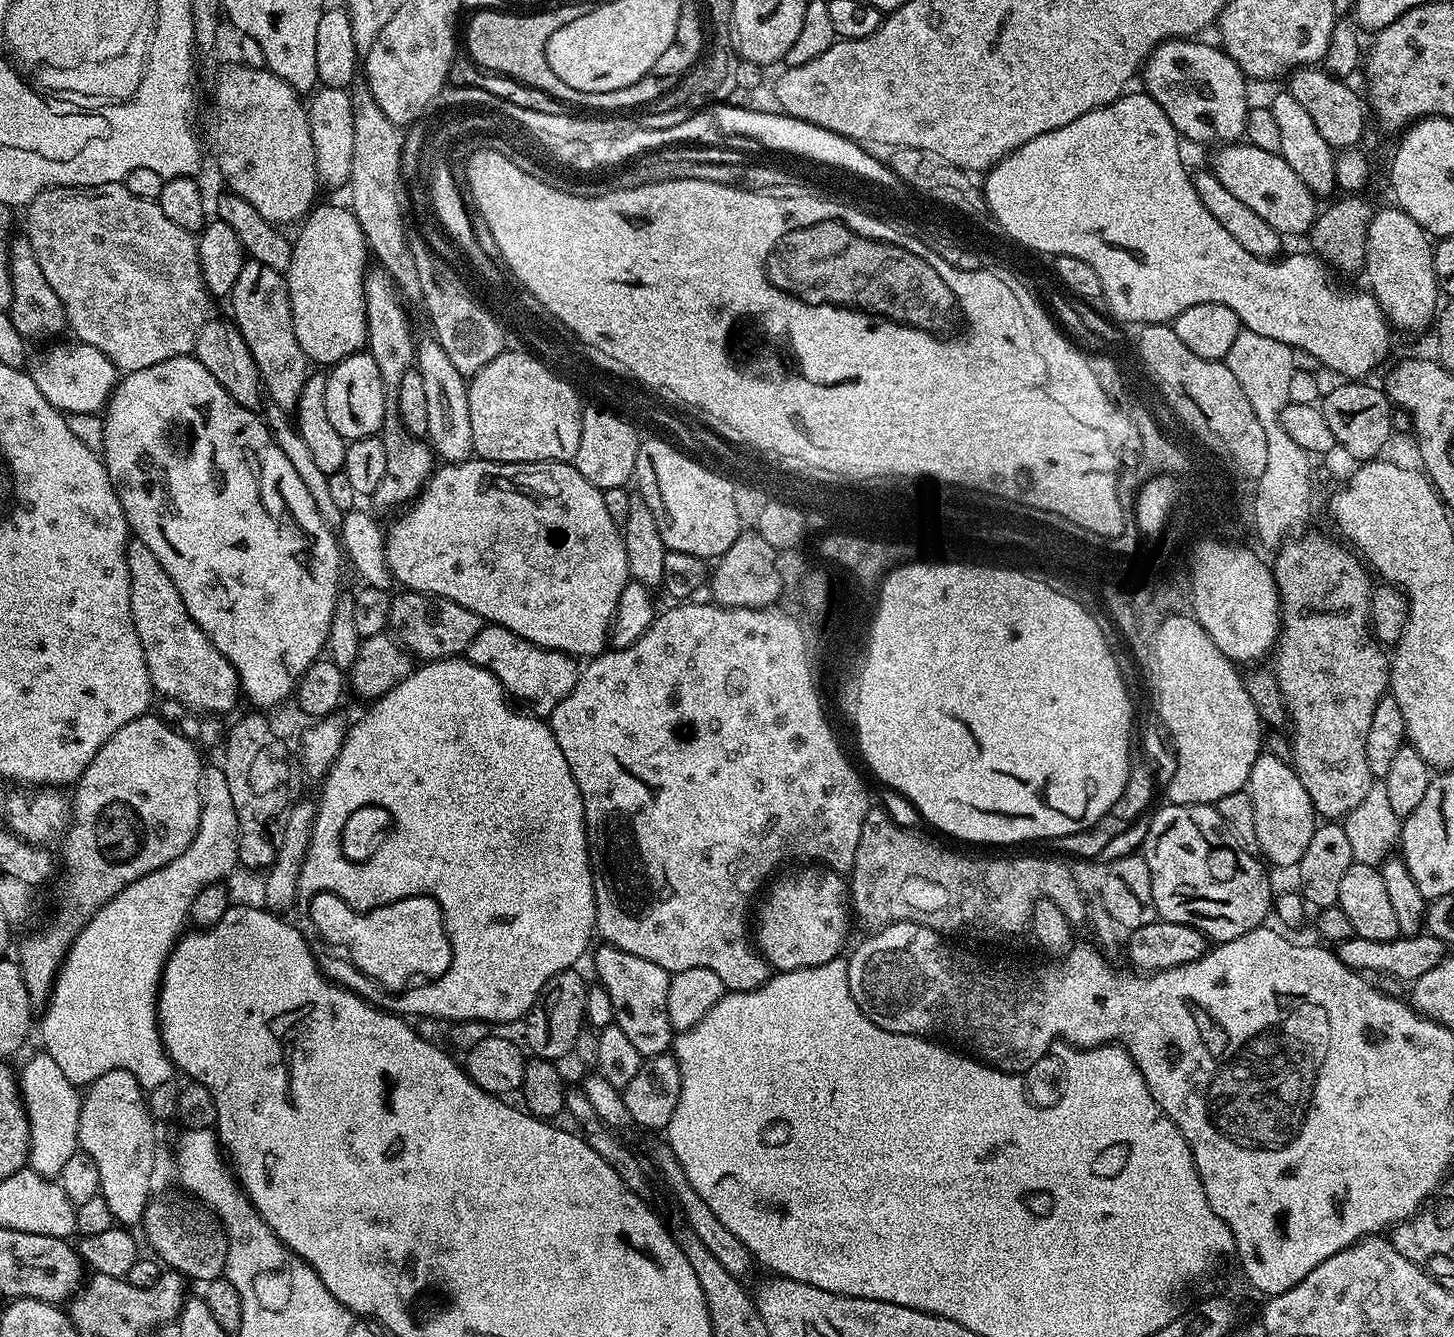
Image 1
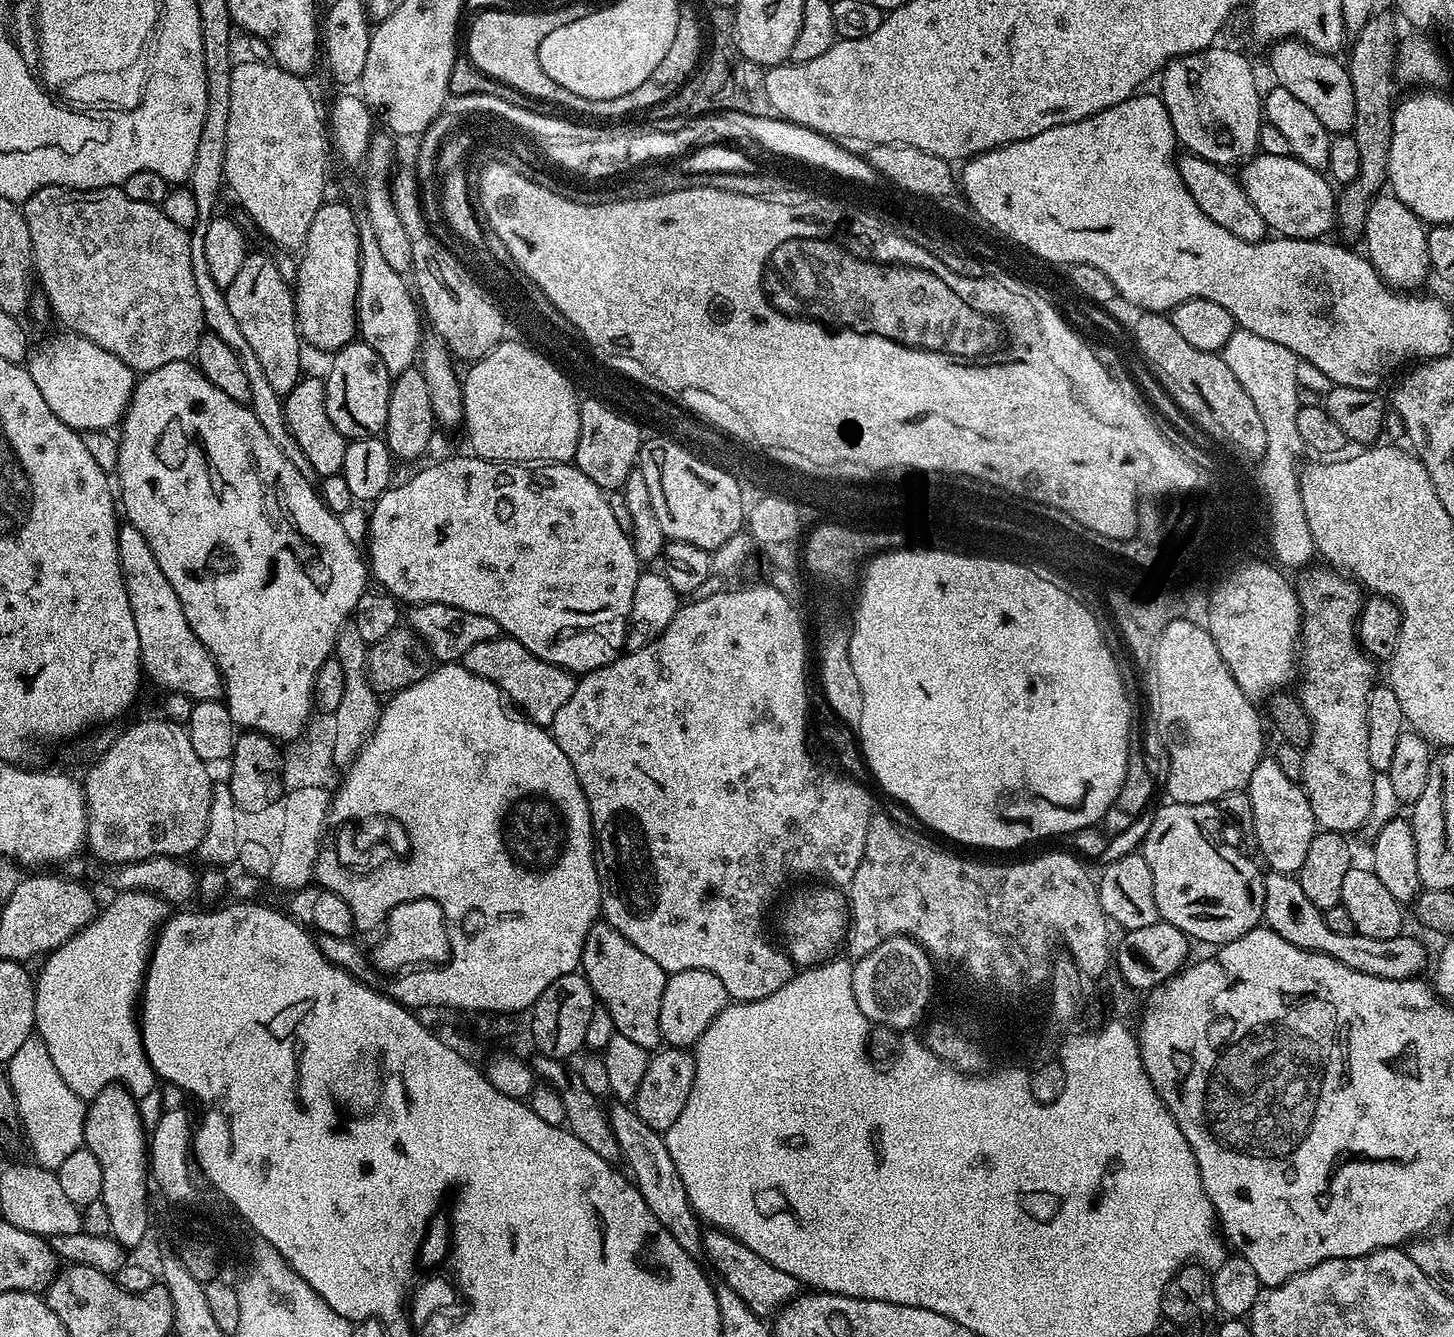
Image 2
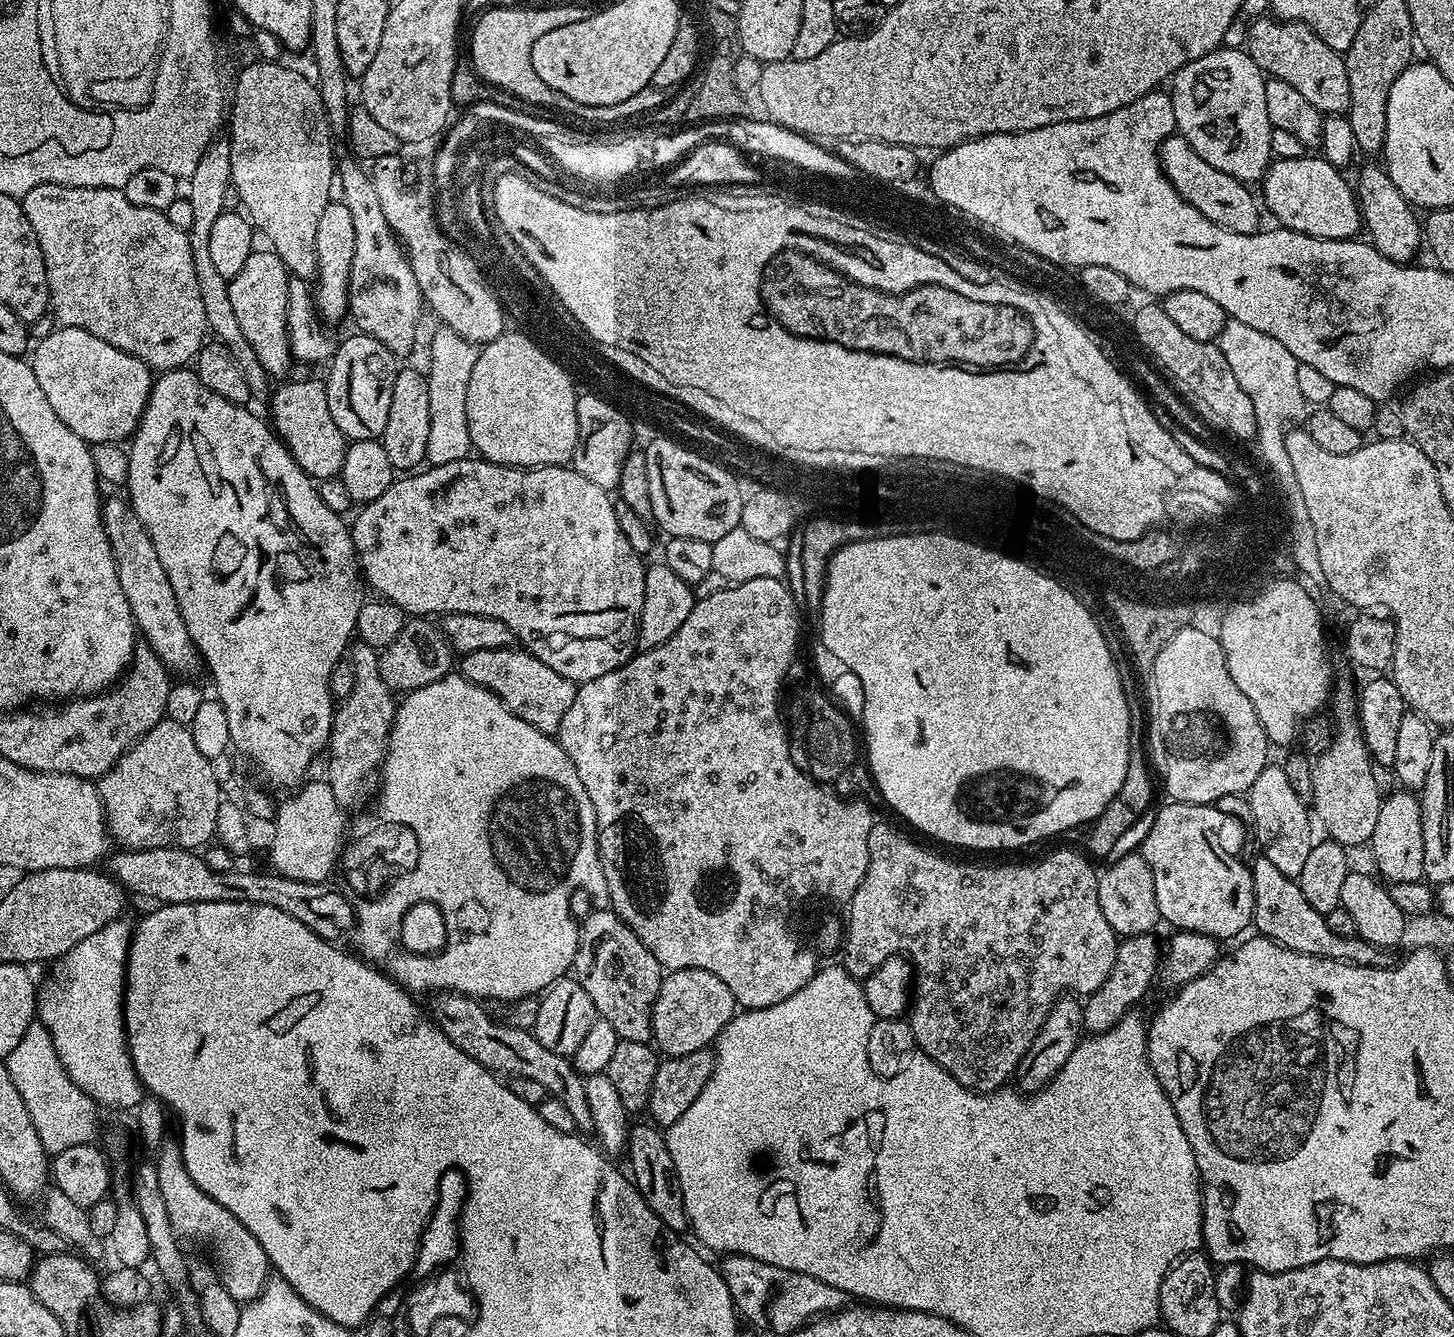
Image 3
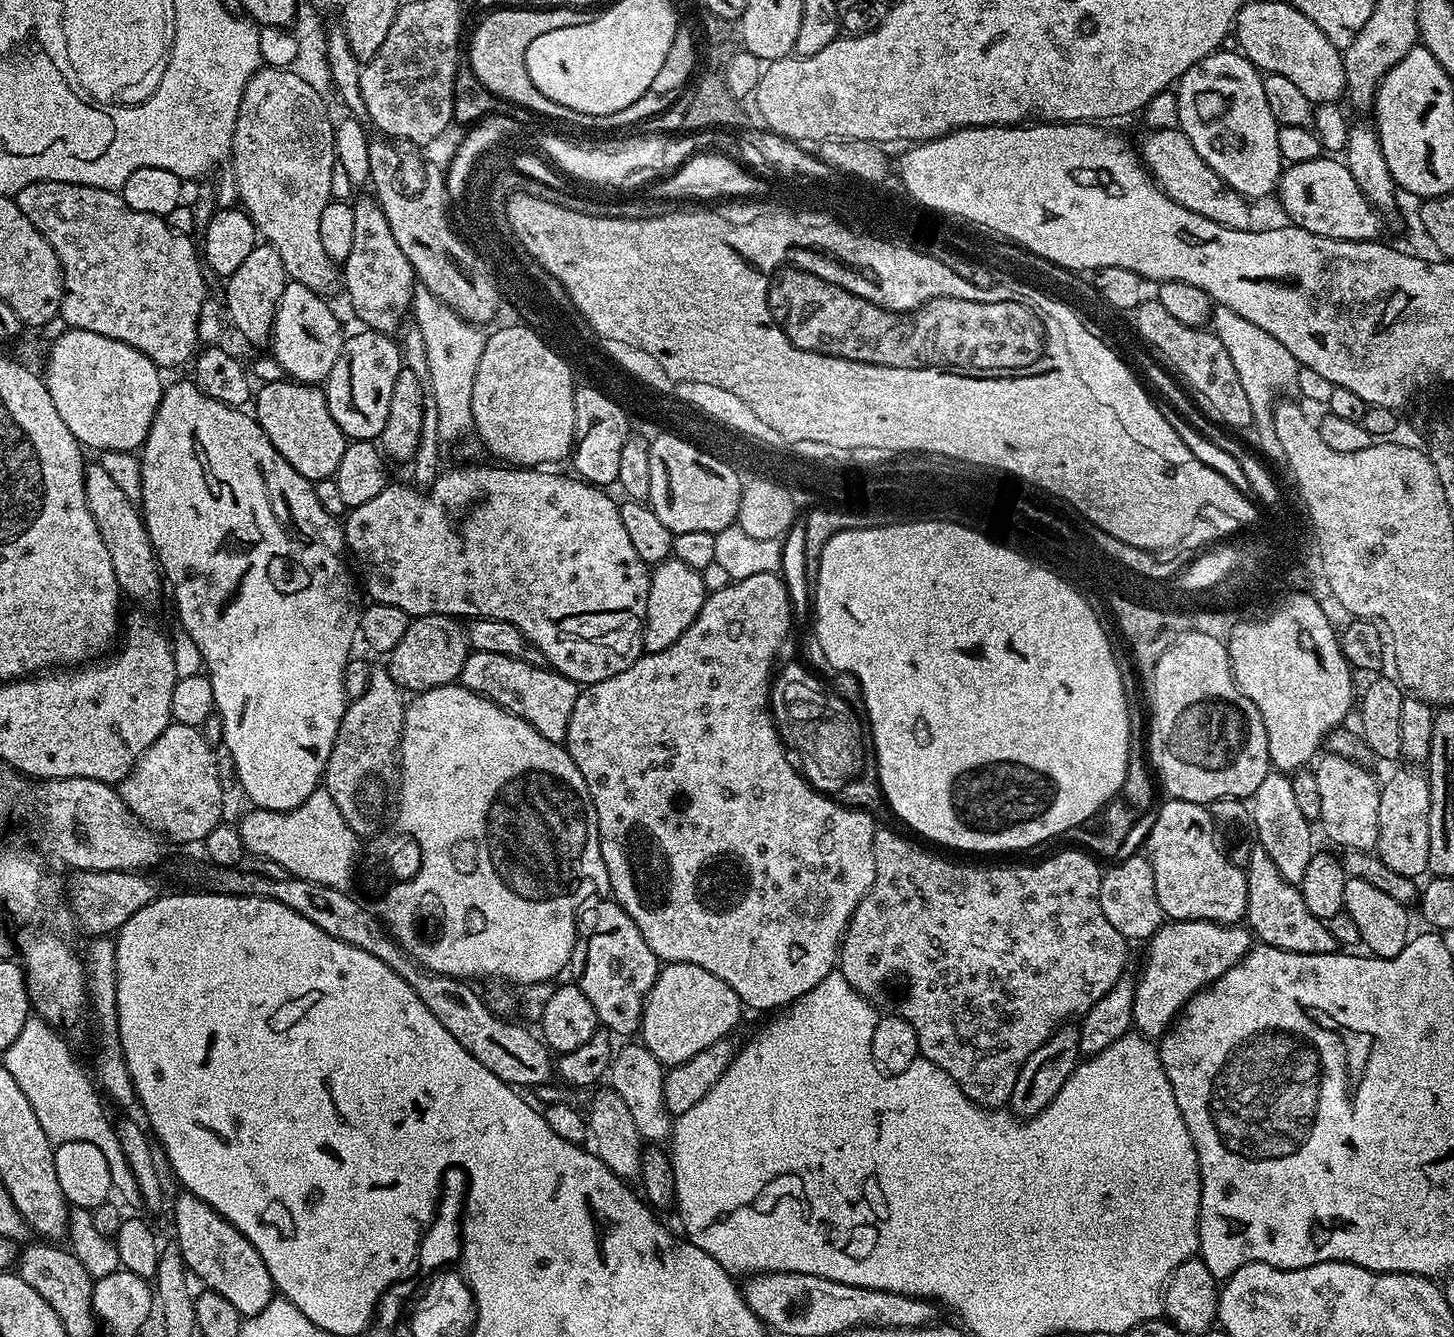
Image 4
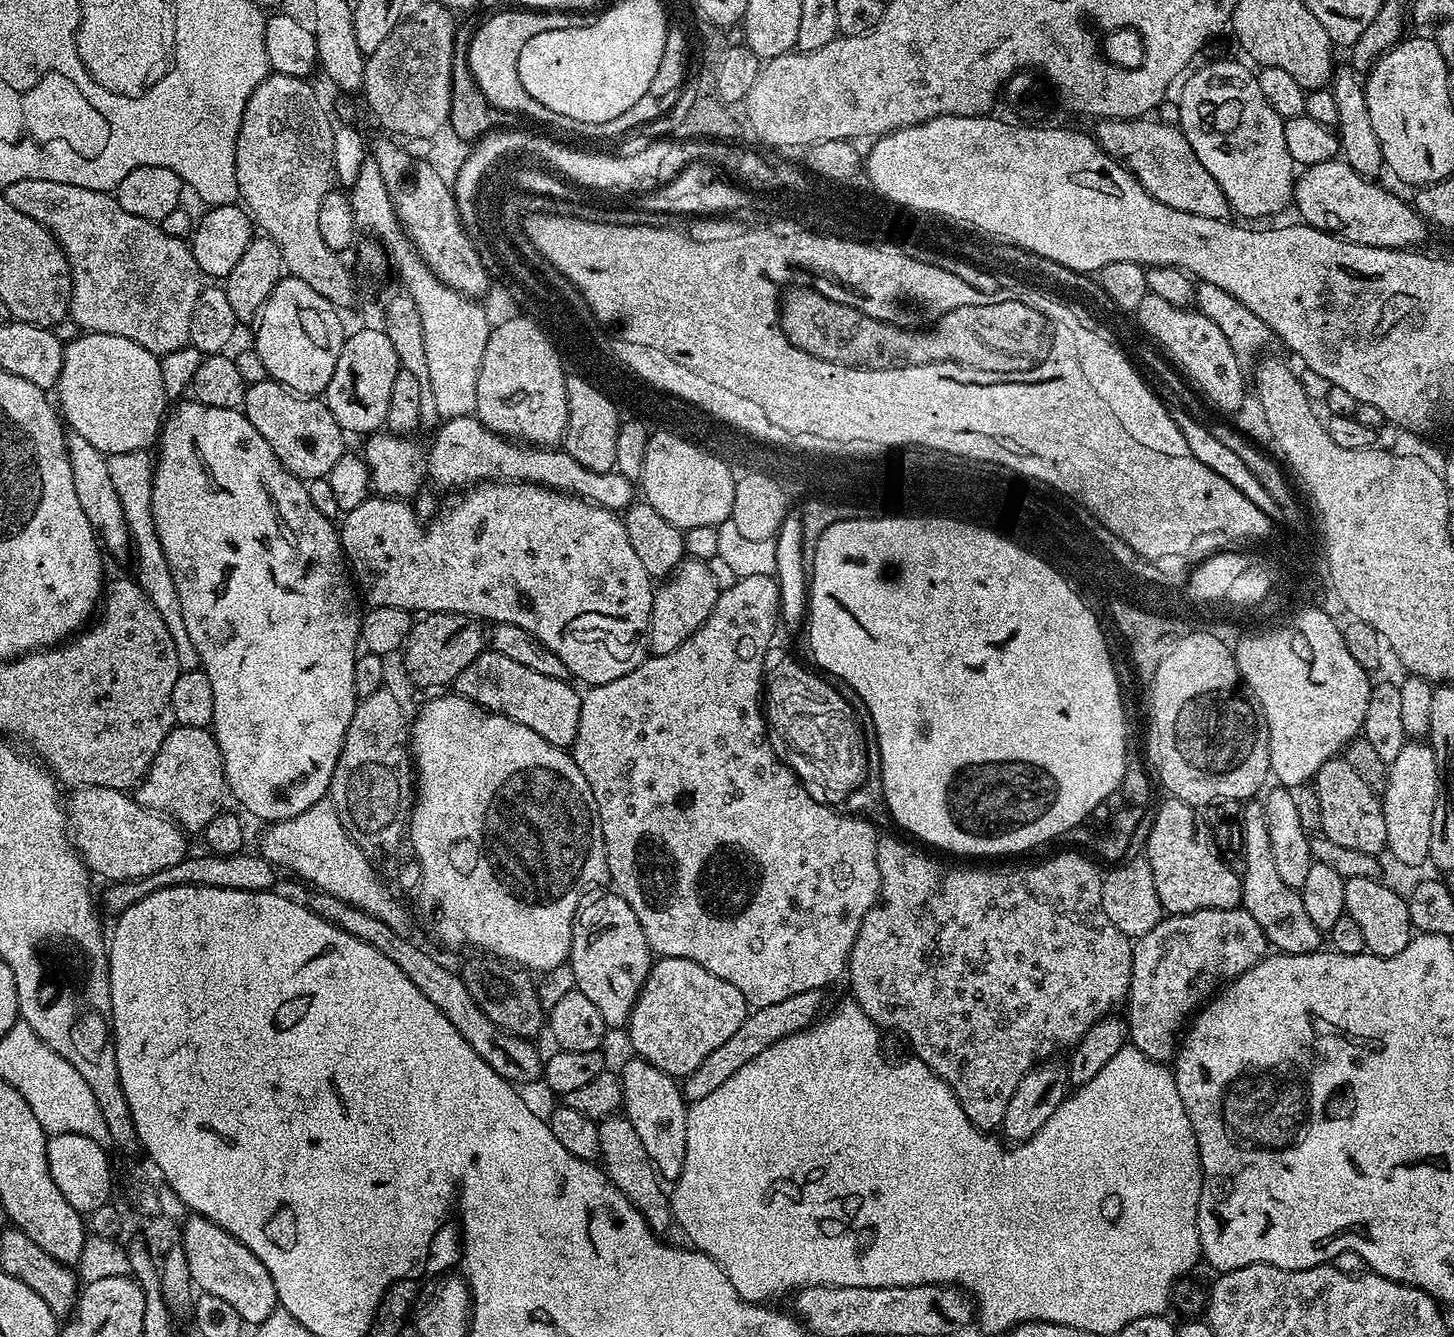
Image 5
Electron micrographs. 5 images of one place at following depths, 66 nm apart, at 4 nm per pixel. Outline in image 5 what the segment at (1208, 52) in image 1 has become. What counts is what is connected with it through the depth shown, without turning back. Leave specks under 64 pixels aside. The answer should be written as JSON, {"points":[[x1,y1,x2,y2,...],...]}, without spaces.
{"points":[[1216,60,1198,69,1185,82,1178,97,1178,127,1184,133,1186,142,1190,142,1194,154,1198,154,1198,162,1202,162,1202,166,1210,170,1214,182,1222,186,1222,194,1226,194,1233,213,1237,217,1249,216,1252,219,1249,221,1256,222,1259,216,1272,216,1293,203,1298,165,1290,158,1290,150,1286,150,1285,117,1276,113,1258,86,1256,72,1247,63,1244,64,1236,60]]}

